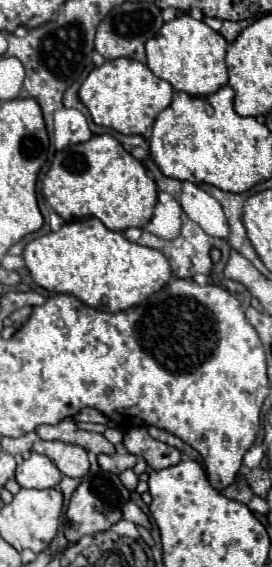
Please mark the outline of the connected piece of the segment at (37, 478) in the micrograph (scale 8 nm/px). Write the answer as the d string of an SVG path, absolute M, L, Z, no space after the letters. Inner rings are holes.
M36 451L30 453L30 457L16 467L16 481L20 487L26 489L48 489L56 487L62 479L60 469L46 457Z

